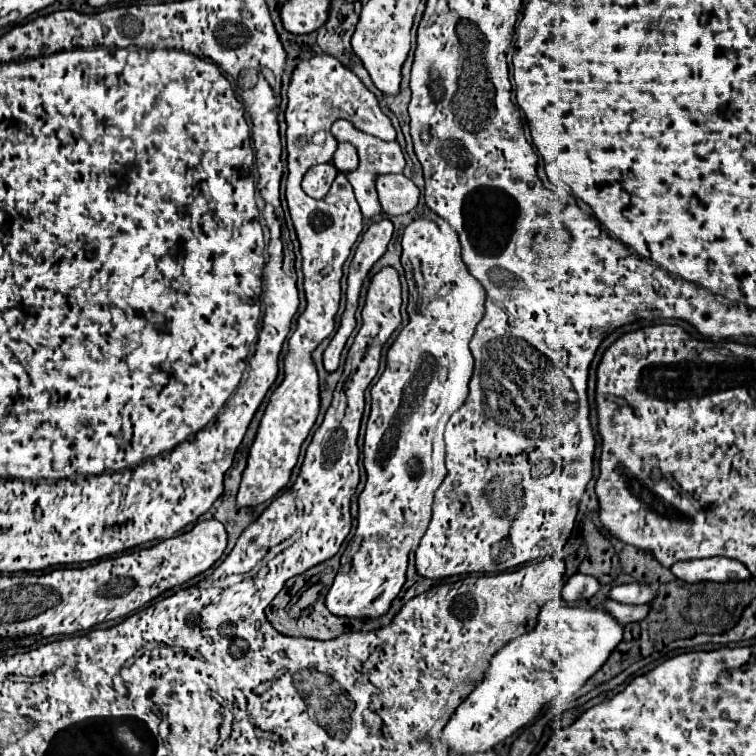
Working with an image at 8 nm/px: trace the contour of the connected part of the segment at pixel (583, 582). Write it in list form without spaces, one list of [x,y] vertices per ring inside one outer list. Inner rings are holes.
[[[574,573],[562,587],[562,599],[566,603],[580,601],[580,599],[590,599],[592,595],[596,595],[598,589],[600,589],[600,583],[594,577]]]

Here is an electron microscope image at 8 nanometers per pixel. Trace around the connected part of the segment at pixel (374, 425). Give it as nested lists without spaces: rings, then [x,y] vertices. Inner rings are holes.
[[[428,219],[412,221],[402,235],[402,267],[406,271],[406,281],[410,287],[410,299],[406,309],[410,321],[392,343],[388,351],[384,375],[372,387],[372,411],[370,411],[366,441],[364,441],[364,463],[366,463],[368,481],[364,491],[358,497],[358,505],[360,505],[358,527],[352,543],[346,547],[346,553],[342,555],[338,575],[334,577],[334,583],[326,595],[326,607],[332,613],[342,617],[364,619],[364,617],[384,615],[392,599],[400,593],[406,581],[408,553],[414,546],[418,547],[426,532],[432,517],[434,491],[446,477],[444,439],[442,439],[442,433],[436,433],[436,439],[434,439],[436,427],[440,421],[445,420],[444,418],[450,418],[450,415],[468,397],[468,381],[472,375],[472,355],[468,349],[468,341],[472,335],[470,325],[478,323],[484,315],[484,287],[468,273],[460,257],[460,243],[456,233],[450,239],[438,229],[434,221],[428,221]],[[414,261],[420,261],[420,273],[422,273],[420,285],[414,277]]]

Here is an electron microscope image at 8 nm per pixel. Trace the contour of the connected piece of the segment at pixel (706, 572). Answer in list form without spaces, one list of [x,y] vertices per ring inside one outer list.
[[[710,557],[710,559],[694,559],[682,561],[670,567],[672,573],[686,581],[686,583],[700,583],[700,581],[742,581],[750,579],[750,571],[736,559],[728,557]]]

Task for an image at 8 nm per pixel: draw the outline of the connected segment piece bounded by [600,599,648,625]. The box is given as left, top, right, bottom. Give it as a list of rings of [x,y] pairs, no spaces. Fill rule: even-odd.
[[[610,599],[602,601],[600,609],[608,611],[612,617],[616,617],[616,621],[620,621],[620,625],[642,621],[648,615],[648,605],[622,605],[622,603],[616,603]]]

